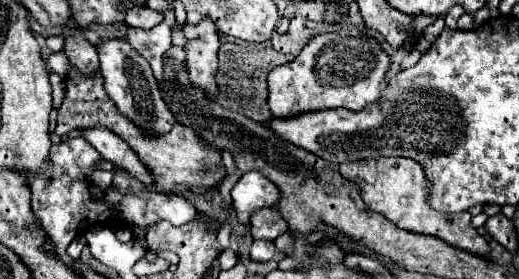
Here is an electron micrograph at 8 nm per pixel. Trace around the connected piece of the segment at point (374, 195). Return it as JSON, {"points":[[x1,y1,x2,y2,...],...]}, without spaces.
{"points":[[377,157,357,163,341,163,339,173,345,175,345,179,355,181,359,185,361,197,369,209,381,213,383,217,393,221,399,229,411,233,435,235,457,249,469,251,483,259,491,259,491,249,487,247,487,241,477,233,477,229,471,227,471,215,467,211,451,215,429,209,425,191,429,187,429,181,425,179,425,171,421,165,417,165,417,161,405,157]]}

